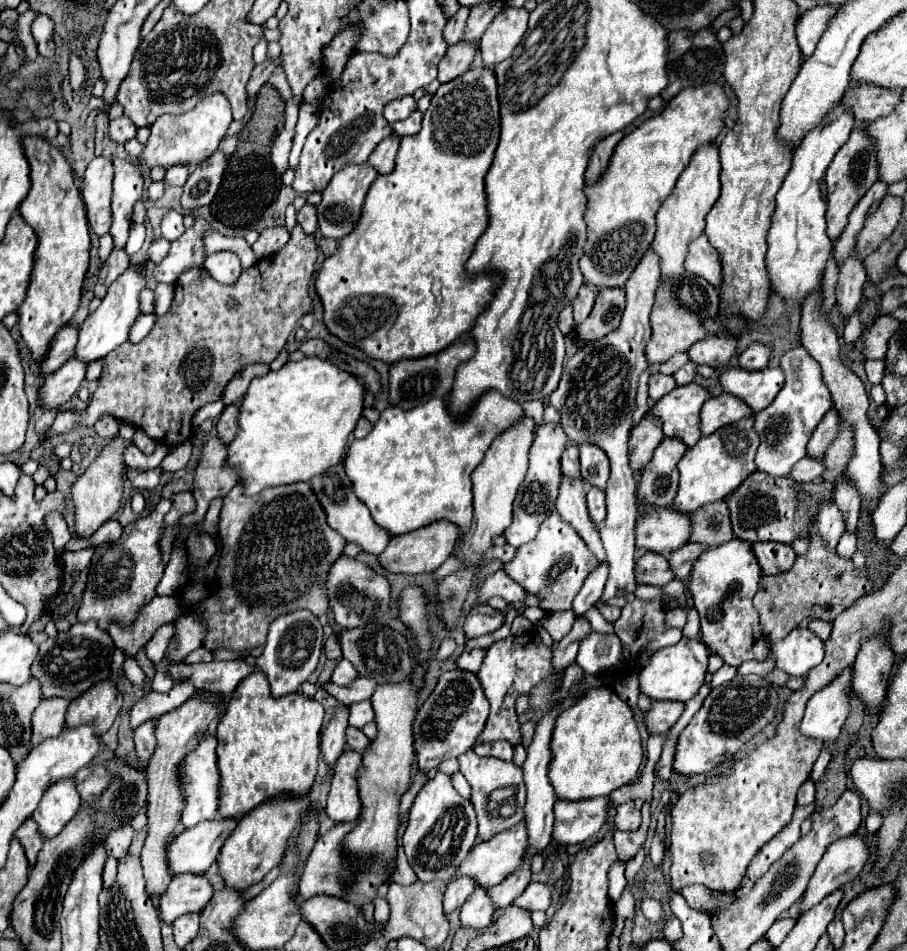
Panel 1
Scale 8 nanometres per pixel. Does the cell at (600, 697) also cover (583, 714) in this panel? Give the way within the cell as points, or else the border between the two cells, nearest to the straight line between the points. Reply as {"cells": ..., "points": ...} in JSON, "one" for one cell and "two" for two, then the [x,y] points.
{"cells":"one","points":[[588,703]]}

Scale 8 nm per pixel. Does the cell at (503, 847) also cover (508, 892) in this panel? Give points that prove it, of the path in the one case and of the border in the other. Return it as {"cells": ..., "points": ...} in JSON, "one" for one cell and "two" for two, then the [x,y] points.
{"cells":"two","points":[[486,889],[503,883],[505,879],[508,879],[508,876],[515,874],[517,871],[519,871],[520,868],[525,867]]}

